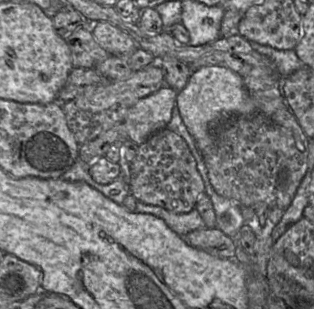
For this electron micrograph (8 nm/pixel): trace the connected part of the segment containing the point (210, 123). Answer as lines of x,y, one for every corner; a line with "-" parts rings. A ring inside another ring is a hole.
222,65
205,66
193,71
186,86
178,92
176,106
200,152
213,144
213,130
219,124
255,111
255,102
244,85
243,77

